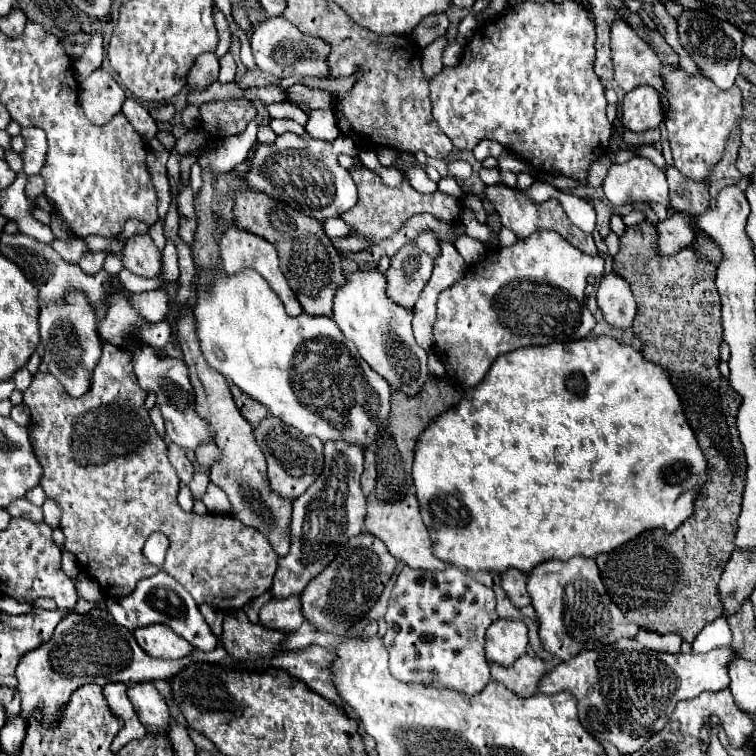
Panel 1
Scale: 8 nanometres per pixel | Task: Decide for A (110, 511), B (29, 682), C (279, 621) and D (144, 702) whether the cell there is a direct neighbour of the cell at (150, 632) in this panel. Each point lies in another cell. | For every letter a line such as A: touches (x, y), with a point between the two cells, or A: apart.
A: apart
B: touches (154, 656)
C: apart
D: apart

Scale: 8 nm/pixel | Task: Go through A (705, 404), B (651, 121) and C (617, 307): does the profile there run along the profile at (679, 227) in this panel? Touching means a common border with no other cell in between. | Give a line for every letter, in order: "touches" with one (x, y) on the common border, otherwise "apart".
A: touches (662, 252)
B: apart
C: apart

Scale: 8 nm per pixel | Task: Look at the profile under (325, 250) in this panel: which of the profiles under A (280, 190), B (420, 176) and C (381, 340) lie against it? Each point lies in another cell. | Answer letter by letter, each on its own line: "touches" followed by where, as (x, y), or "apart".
A: touches (281, 200)
B: apart
C: touches (334, 292)

